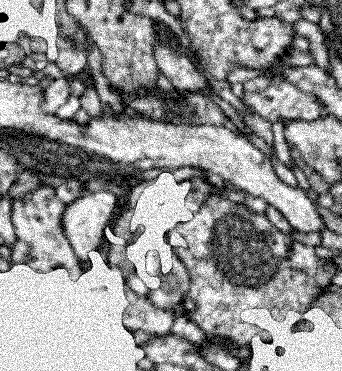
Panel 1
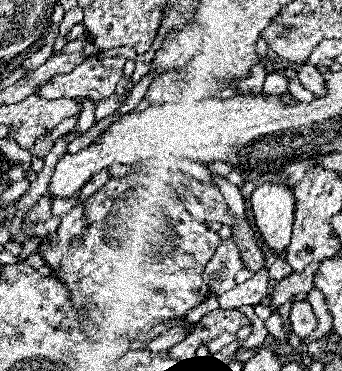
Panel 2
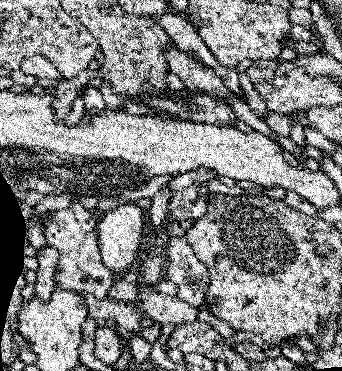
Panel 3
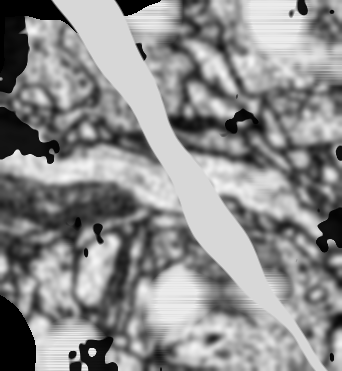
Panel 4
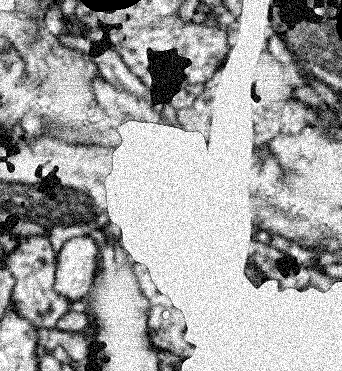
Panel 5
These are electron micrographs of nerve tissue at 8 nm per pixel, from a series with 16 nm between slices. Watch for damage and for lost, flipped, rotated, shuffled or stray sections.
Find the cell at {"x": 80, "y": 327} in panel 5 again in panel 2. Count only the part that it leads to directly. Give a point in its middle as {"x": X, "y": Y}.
{"x": 277, "y": 271}

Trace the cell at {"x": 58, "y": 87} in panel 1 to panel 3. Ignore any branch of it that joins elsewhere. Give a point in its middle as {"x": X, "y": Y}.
{"x": 66, "y": 94}

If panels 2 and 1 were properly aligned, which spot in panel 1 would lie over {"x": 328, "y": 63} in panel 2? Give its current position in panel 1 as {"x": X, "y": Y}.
{"x": 40, "y": 76}

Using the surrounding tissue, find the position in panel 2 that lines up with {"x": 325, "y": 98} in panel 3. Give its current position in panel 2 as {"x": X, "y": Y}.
{"x": 56, "y": 91}

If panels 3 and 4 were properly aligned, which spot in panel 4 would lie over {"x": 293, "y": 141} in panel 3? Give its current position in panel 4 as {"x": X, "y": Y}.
{"x": 309, "y": 178}

